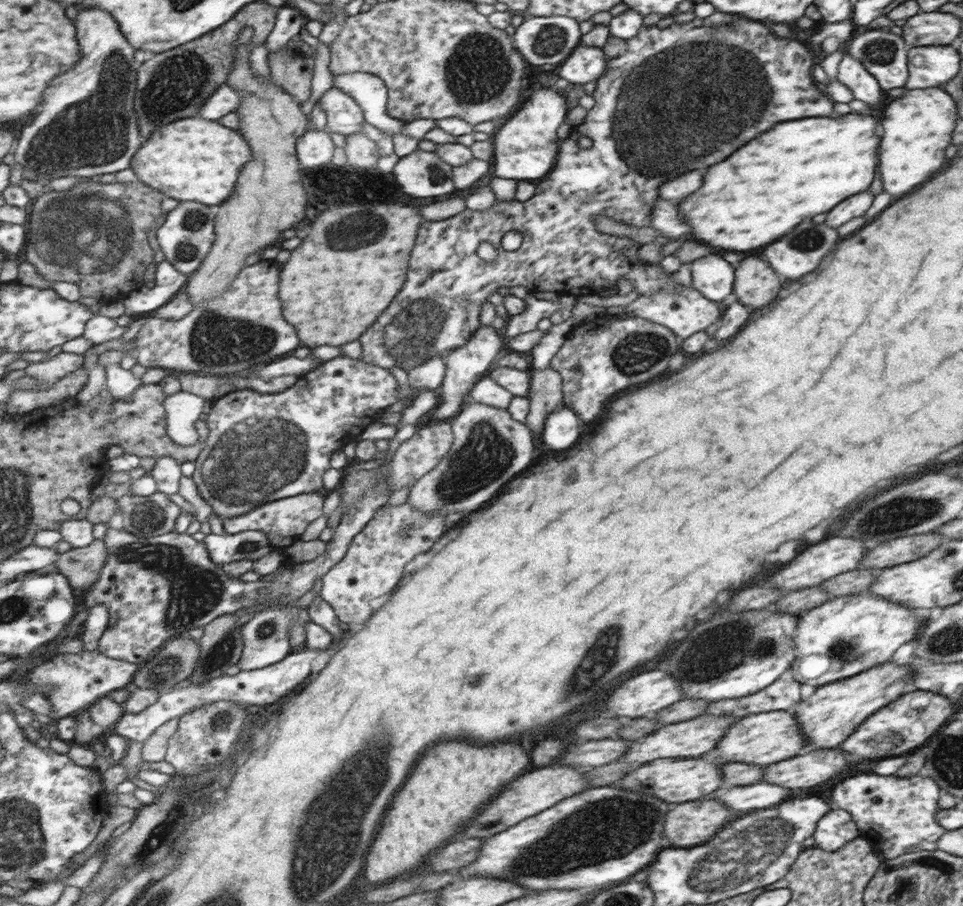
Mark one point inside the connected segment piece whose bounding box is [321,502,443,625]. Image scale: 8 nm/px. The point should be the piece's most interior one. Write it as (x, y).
(372, 565)

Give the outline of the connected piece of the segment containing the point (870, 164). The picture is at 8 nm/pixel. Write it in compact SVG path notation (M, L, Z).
M845 114L841 118L801 118L801 122L777 124L769 134L757 136L749 146L741 146L733 158L711 166L697 192L679 204L679 212L691 224L691 232L701 242L723 250L749 250L769 244L795 228L801 218L811 218L831 210L837 202L869 188L877 166L877 142L873 132L877 120L873 116Z

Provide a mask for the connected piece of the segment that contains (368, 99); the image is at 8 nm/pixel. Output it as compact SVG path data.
M349 72L334 76L334 86L343 89L363 112L364 122L370 124L388 135L401 132L403 123L401 120L391 119L386 114L387 94L386 86L373 74L367 72Z

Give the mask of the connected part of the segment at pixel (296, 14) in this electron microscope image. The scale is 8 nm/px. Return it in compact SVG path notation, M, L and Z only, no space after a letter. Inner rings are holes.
M287 4L281 6L276 27L265 43L268 52L279 53L283 51L290 44L290 41L303 30L307 20L309 20L308 17L301 10Z

